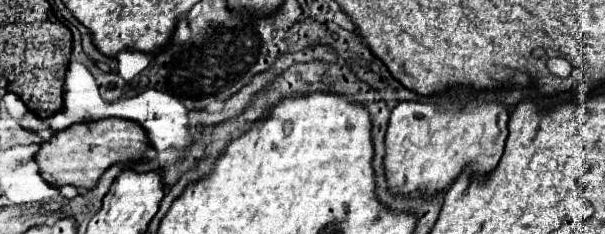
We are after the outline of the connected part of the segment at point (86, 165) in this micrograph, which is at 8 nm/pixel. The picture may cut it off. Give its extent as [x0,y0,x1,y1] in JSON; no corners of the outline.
[35,118,147,190]

